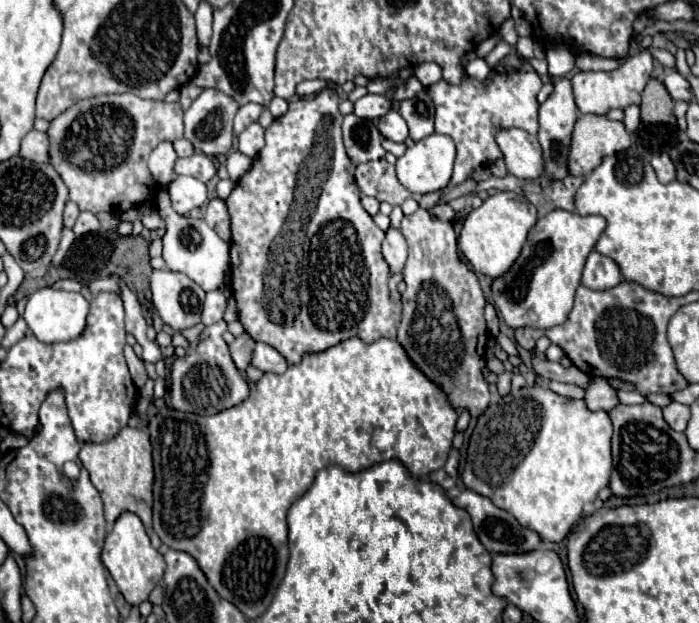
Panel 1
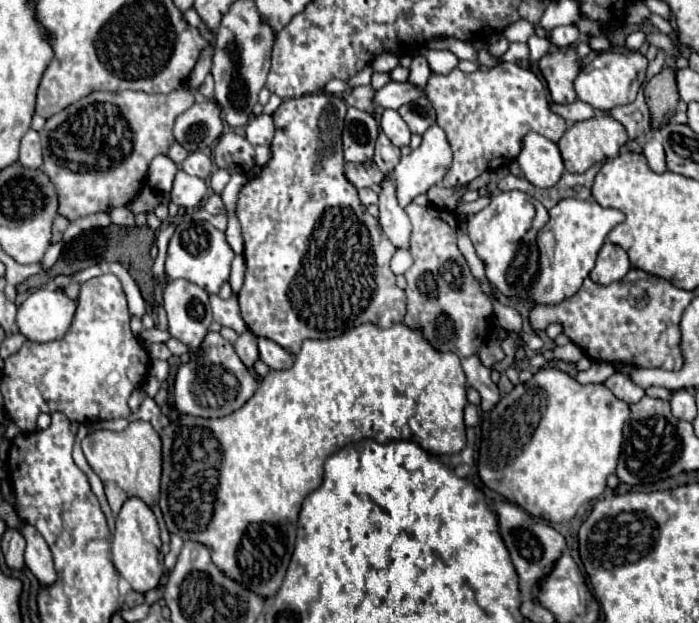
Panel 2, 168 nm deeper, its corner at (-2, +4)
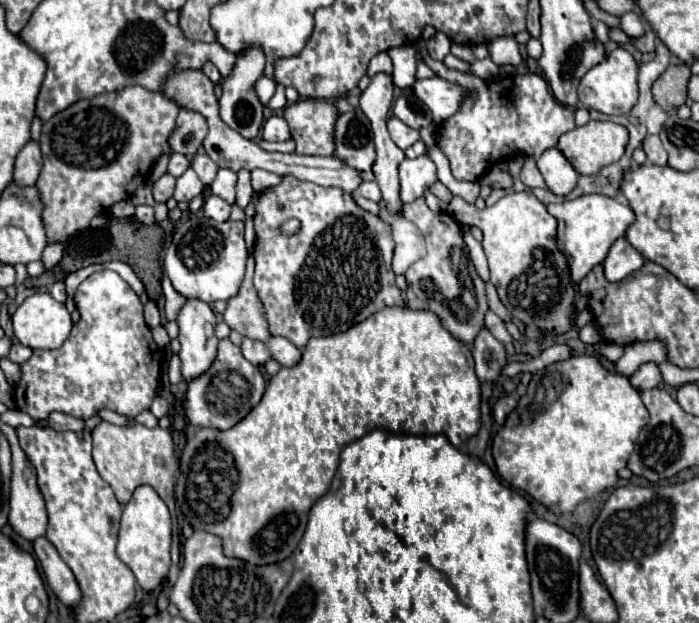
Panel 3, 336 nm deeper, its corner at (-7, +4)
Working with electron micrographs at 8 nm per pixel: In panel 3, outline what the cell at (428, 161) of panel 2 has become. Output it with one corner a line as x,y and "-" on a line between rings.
427,153
415,159
403,159
399,165
399,179
401,201
411,203
421,197
431,187
431,183
437,181
437,167

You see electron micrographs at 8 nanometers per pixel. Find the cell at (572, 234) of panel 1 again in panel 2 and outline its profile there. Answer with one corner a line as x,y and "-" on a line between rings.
562,199
550,211
550,221
538,233
540,249
540,273
530,287
530,297
540,305
554,305
574,295
584,277
594,269
596,255
604,245
608,233
624,221
624,213
618,209
606,209
596,201

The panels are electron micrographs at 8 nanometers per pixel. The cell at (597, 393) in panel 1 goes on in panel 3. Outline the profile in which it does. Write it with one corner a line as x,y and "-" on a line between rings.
643,363
635,375
629,377
631,385
637,389
637,391
647,391
647,389
653,389
657,387
657,383
661,381
661,373
657,369
655,363

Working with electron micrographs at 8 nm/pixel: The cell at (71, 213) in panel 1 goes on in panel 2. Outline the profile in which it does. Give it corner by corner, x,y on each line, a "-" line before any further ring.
58,215
58,217
54,219
54,223
52,223
52,243
62,241
62,235
64,235
64,231
66,231
66,227
68,227
68,219
62,217
62,215

